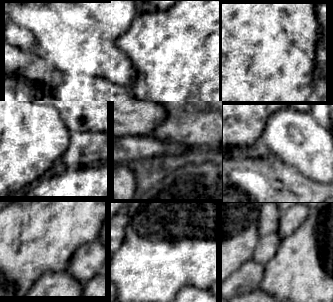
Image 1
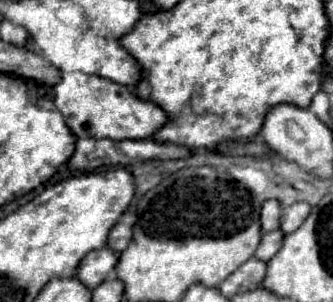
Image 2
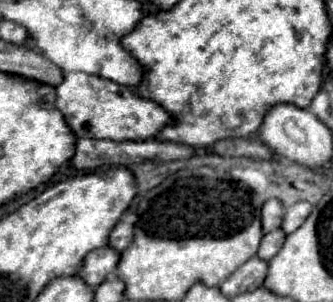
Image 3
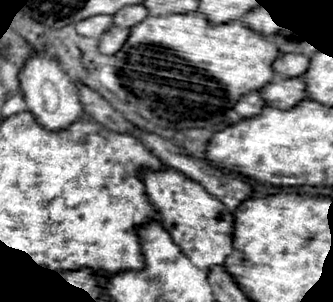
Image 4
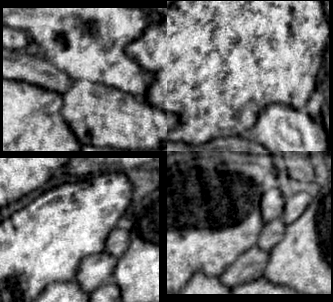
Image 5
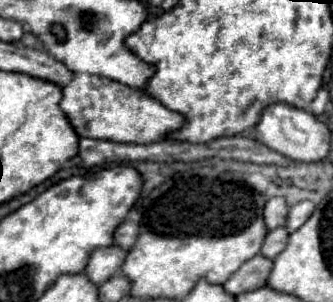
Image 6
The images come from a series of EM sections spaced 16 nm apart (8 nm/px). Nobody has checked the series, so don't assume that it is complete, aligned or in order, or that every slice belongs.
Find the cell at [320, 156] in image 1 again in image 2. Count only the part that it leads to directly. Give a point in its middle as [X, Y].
[294, 133]

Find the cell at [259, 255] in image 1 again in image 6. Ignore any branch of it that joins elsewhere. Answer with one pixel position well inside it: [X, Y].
[276, 241]

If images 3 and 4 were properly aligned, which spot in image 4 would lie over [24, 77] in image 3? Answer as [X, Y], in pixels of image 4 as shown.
[244, 292]

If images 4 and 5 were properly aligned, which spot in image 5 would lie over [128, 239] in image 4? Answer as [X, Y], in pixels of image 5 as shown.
[153, 65]

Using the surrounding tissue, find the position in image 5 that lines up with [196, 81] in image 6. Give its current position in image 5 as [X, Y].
[191, 81]

